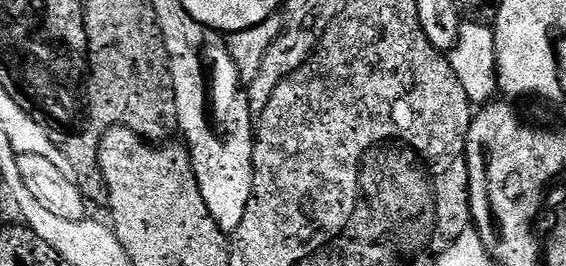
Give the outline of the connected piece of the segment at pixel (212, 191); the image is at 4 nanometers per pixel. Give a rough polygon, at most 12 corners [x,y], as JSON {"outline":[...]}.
{"outline":[[160,26],[178,128],[210,218],[234,234],[252,197],[254,117],[244,91],[220,114],[206,40]]}

